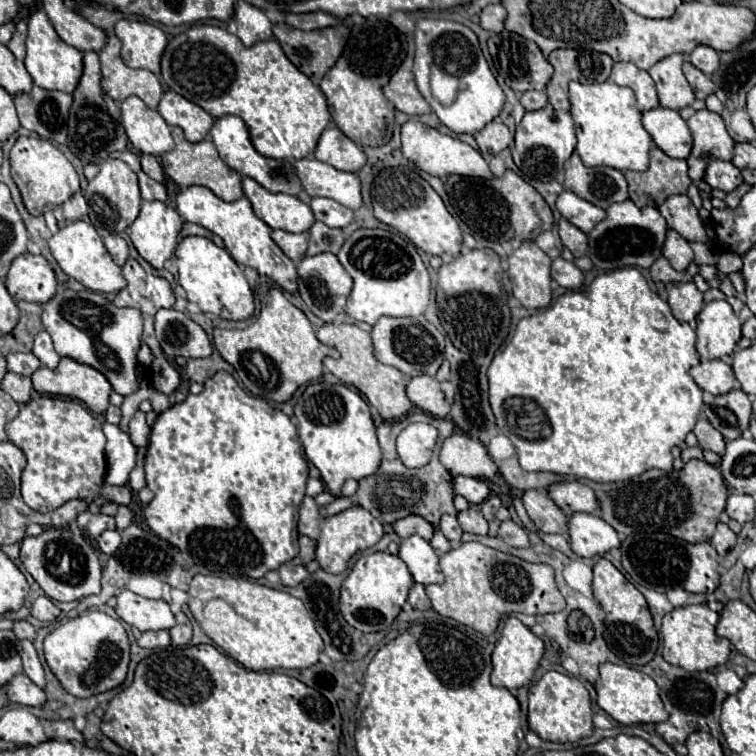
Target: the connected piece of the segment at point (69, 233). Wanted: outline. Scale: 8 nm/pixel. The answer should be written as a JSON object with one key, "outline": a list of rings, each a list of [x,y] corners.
{"outline":[[[84,221],[68,223],[56,235],[52,235],[48,245],[52,249],[54,259],[64,269],[64,273],[70,275],[72,279],[76,279],[78,283],[82,283],[86,289],[92,289],[96,293],[118,293],[120,289],[124,289],[126,279],[122,275],[122,269],[112,261],[100,235],[96,233],[94,225],[84,223]]]}

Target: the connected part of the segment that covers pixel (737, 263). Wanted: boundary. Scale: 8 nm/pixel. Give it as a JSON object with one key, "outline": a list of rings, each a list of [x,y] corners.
{"outline":[[[731,251],[723,252],[718,258],[717,268],[722,273],[729,275],[730,273],[741,270],[742,258]]]}

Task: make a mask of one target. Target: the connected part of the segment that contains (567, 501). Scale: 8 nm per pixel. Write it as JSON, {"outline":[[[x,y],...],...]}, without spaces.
{"outline":[[[580,481],[550,483],[546,487],[546,491],[548,491],[548,497],[552,497],[552,501],[566,515],[572,515],[572,513],[578,513],[578,511],[596,513],[596,509],[598,509],[598,501],[596,501],[594,491]]]}

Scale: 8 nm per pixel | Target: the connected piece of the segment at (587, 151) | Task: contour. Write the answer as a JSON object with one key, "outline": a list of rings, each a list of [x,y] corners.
{"outline":[[[612,81],[582,85],[570,83],[570,115],[576,125],[578,145],[576,151],[584,165],[606,165],[620,171],[644,171],[648,169],[648,151],[652,139],[642,127],[642,113],[636,107],[636,97],[630,87],[620,87]]]}

